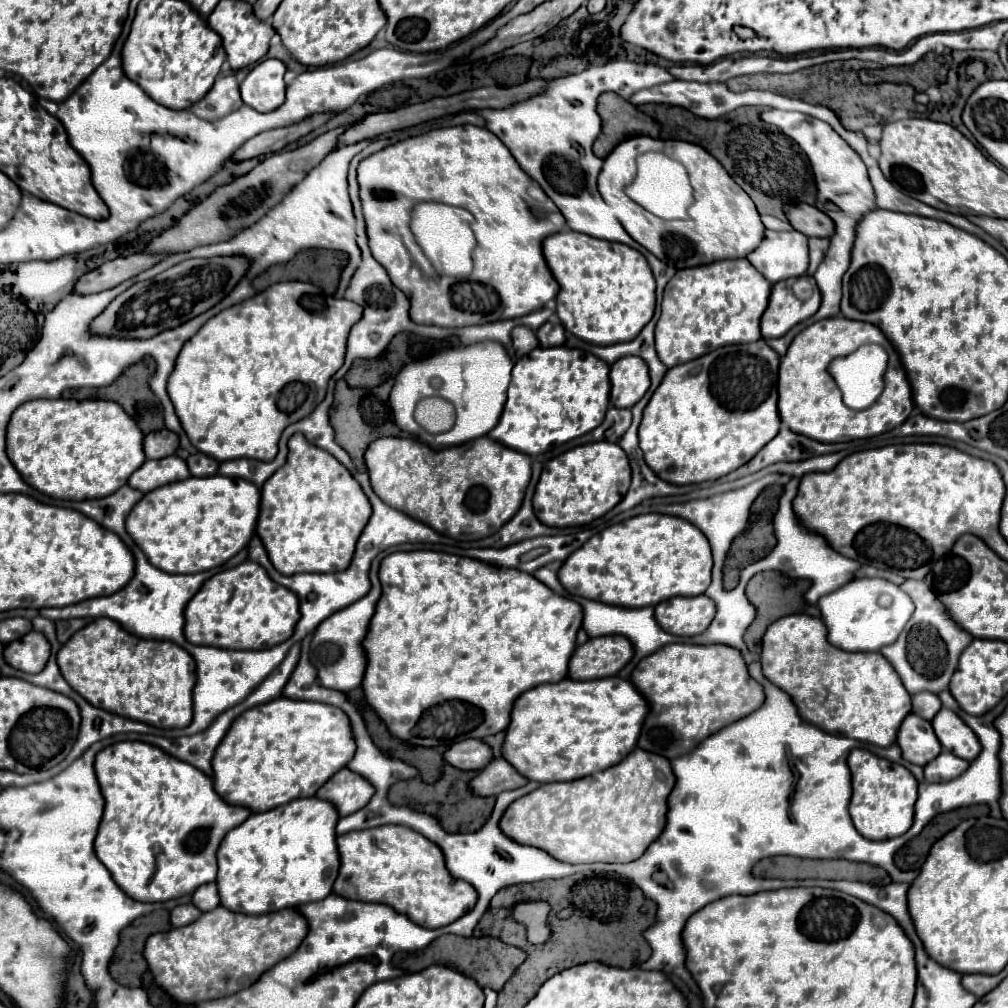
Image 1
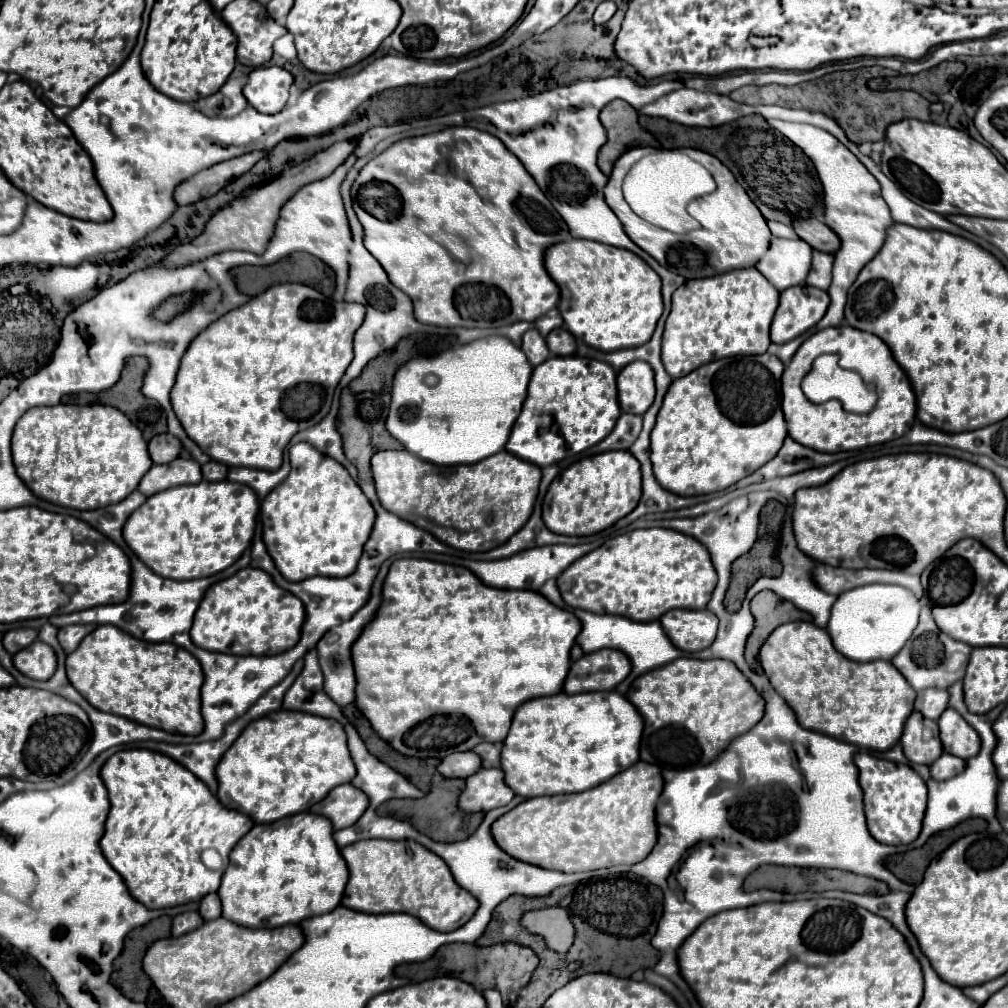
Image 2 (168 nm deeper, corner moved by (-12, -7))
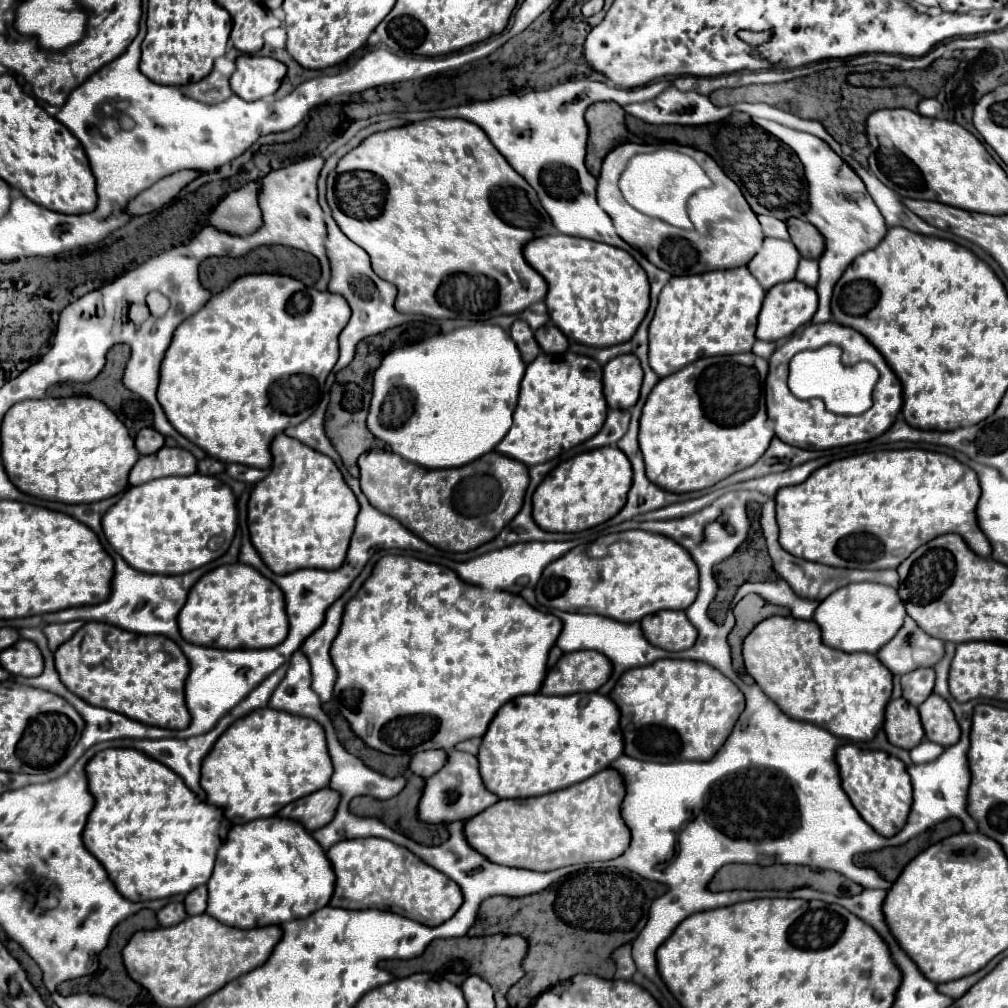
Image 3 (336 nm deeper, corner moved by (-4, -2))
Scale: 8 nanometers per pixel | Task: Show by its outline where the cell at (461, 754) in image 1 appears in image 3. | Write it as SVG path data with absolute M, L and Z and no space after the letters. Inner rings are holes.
M430 750L430 752L418 752L410 760L410 770L422 778L430 778L432 774L438 772L446 762L446 752L444 750Z

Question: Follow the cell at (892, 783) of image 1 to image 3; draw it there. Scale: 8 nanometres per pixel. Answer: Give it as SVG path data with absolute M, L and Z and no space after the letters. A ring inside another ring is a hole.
M842 744L836 750L836 764L842 788L858 814L882 836L894 836L906 824L912 806L912 784L904 762L884 750L862 750L854 744Z

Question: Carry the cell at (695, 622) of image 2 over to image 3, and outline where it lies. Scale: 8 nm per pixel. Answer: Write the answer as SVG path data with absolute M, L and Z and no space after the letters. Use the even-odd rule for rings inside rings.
M660 610L656 614L644 616L640 620L640 626L646 640L652 646L658 646L668 652L688 650L698 638L696 628L692 626L692 622L686 618L682 610L680 612Z

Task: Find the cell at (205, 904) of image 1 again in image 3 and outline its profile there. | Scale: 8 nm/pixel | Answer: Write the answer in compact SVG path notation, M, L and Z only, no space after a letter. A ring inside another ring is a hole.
M206 886L194 888L194 892L188 892L186 898L184 898L186 912L188 912L190 916L194 916L194 914L204 914L204 912L206 912L206 900L208 900L208 890L206 890Z

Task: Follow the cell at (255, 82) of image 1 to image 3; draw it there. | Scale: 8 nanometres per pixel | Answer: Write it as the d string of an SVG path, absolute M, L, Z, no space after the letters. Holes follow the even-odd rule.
M242 54L236 58L236 70L230 76L230 86L242 100L252 102L272 96L284 76L286 66L276 58Z

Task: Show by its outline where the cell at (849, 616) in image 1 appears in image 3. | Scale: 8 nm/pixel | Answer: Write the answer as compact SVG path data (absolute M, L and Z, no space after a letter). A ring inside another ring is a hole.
M860 582L840 588L818 604L818 626L828 646L844 652L876 654L902 626L906 610L894 588L874 582Z

